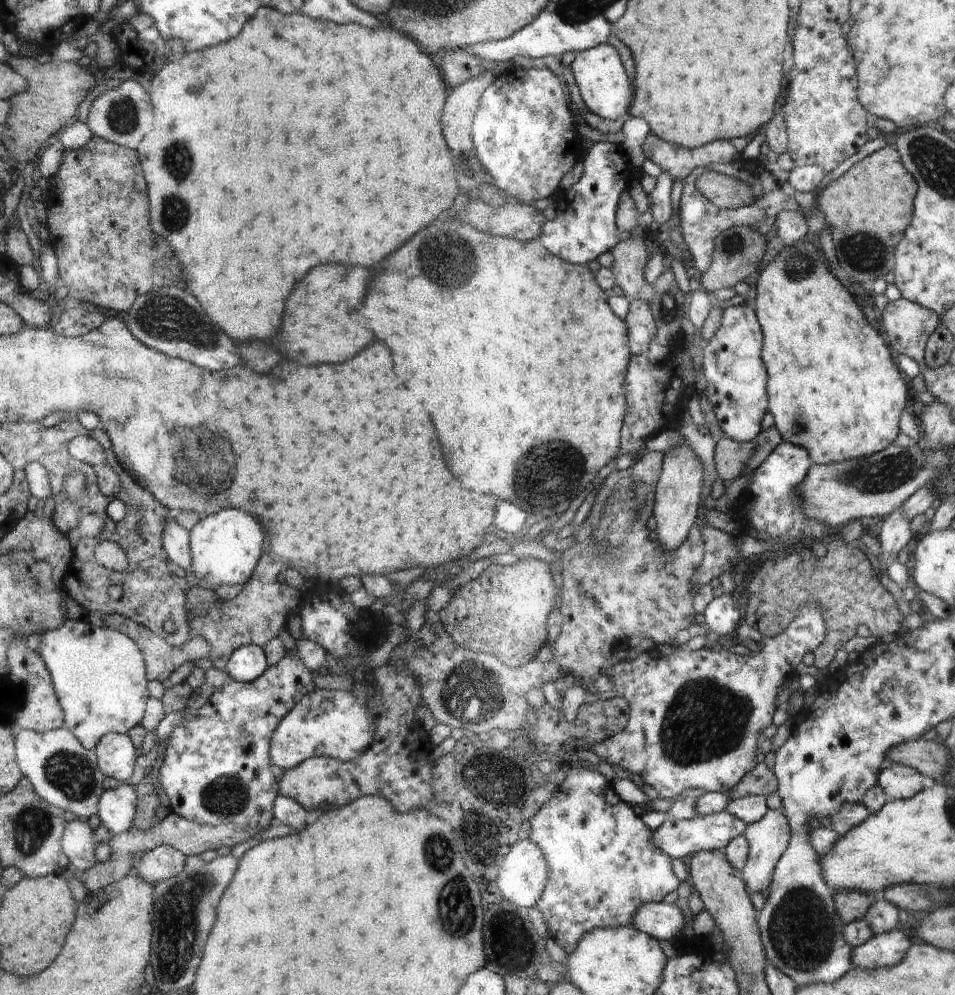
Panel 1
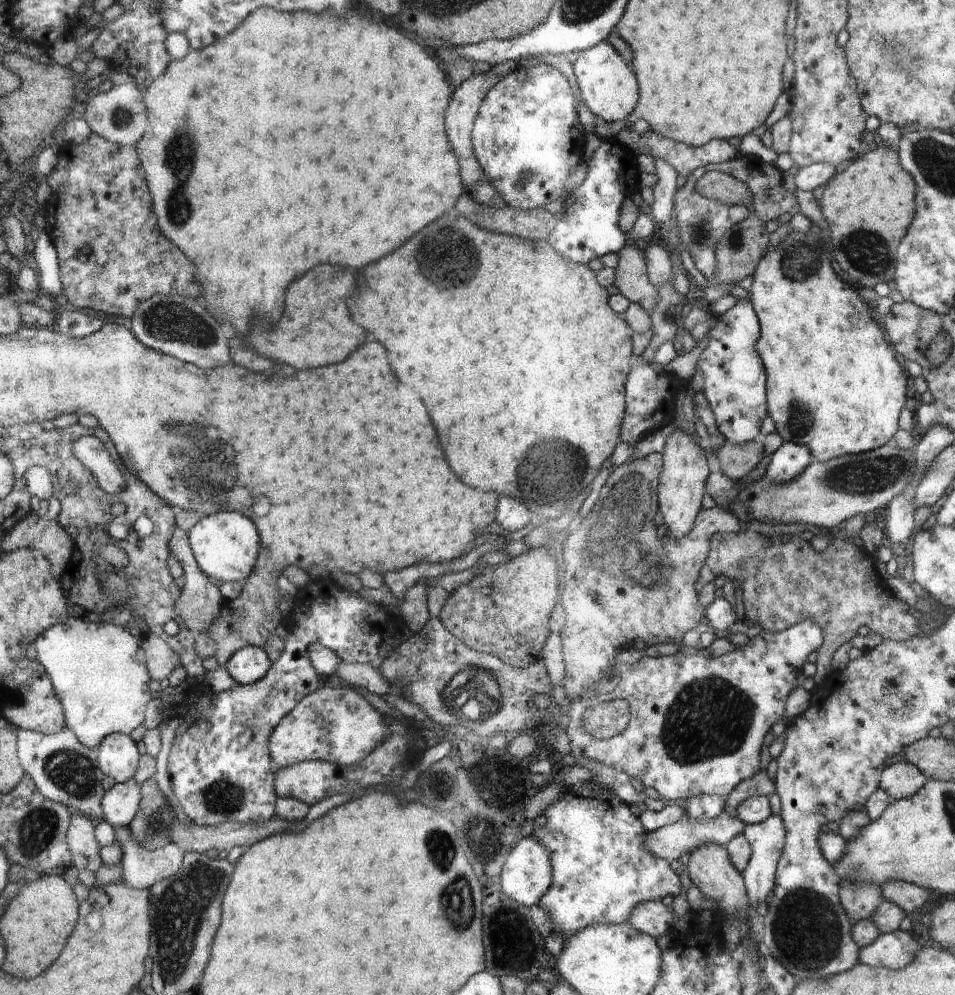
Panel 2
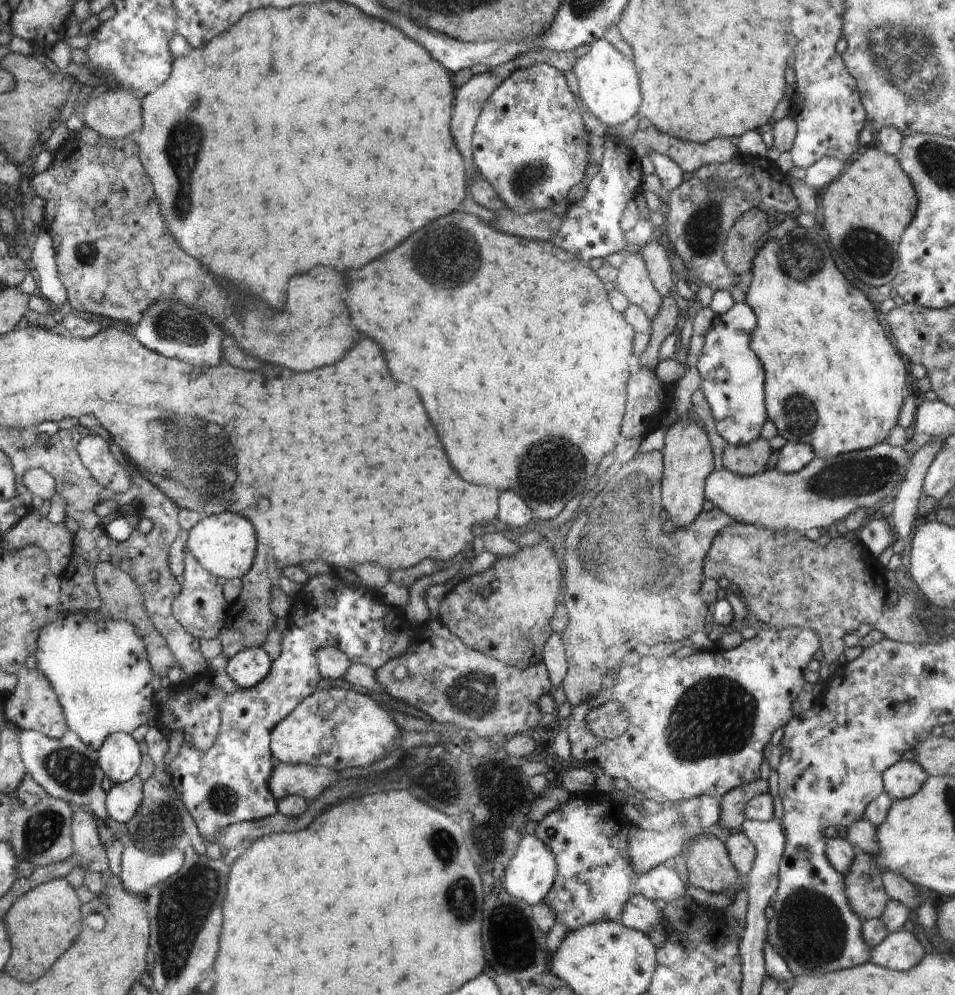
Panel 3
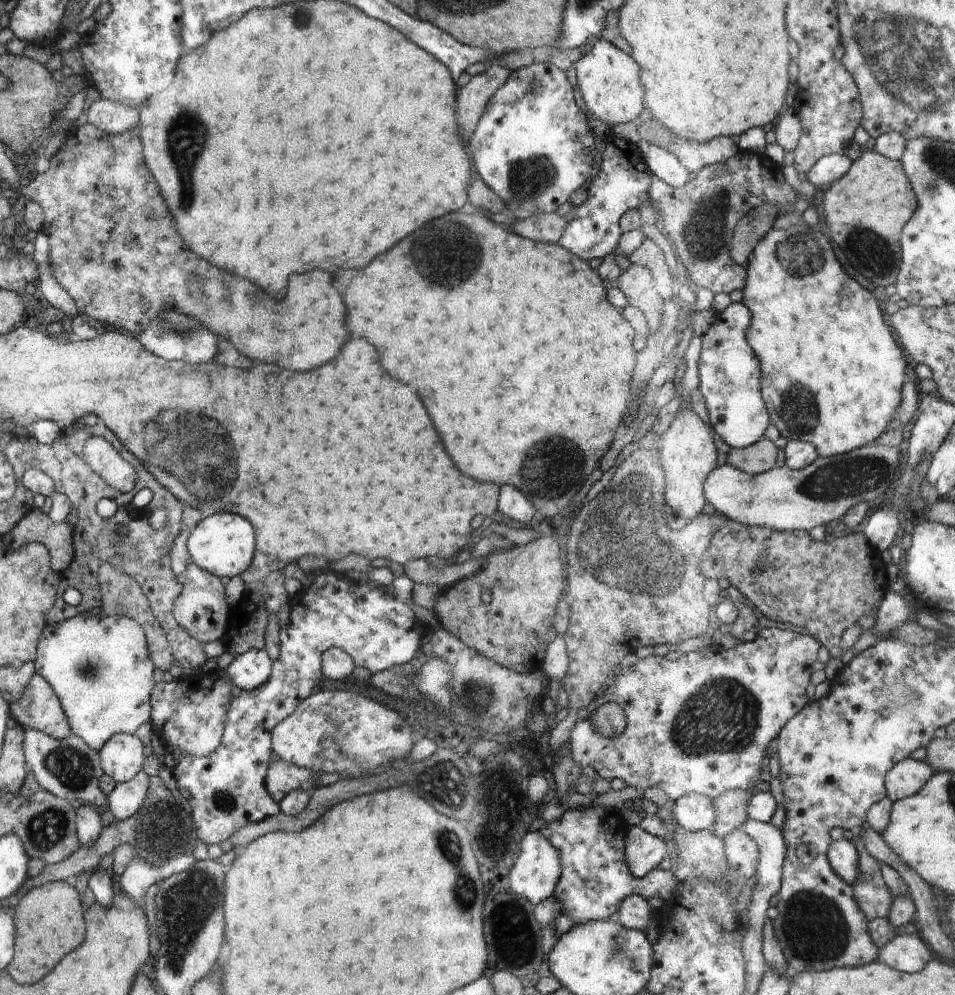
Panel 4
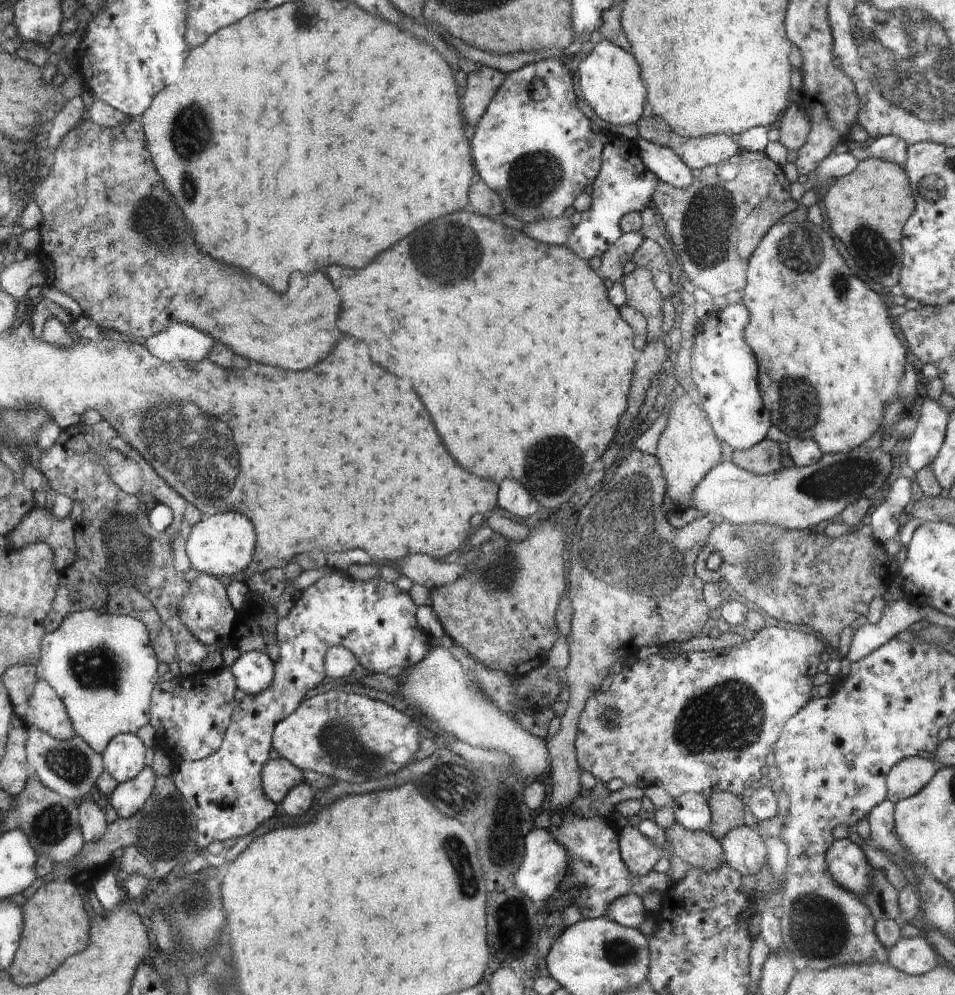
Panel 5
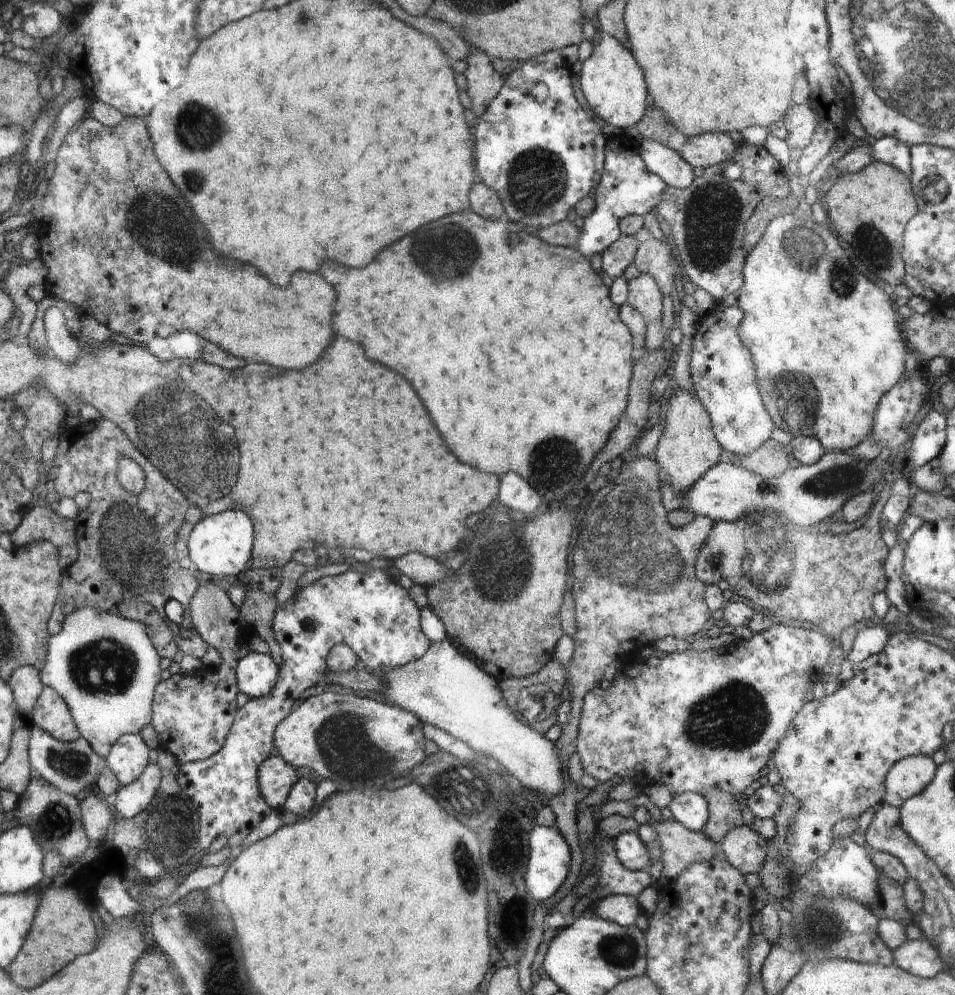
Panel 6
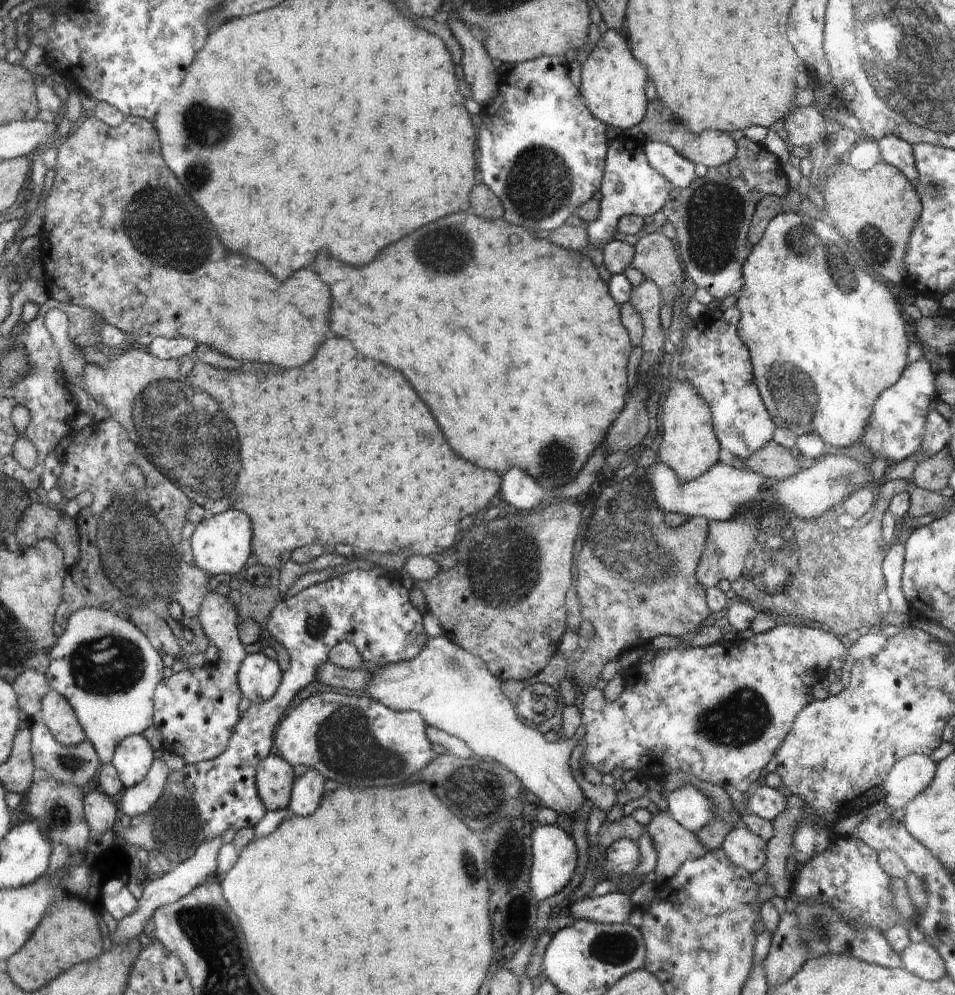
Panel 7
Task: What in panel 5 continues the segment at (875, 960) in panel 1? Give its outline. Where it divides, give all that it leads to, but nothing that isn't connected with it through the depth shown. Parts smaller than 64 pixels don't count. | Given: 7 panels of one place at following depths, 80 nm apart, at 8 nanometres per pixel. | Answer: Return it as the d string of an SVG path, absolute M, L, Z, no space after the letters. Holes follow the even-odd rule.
M923 935L902 937L892 948L887 949L888 962L909 975L925 975L938 966L938 954Z

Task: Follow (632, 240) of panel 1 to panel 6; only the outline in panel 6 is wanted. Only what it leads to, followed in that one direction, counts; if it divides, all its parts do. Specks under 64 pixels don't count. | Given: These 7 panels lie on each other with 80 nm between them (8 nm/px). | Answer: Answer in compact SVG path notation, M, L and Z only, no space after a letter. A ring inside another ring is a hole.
M641 273L640 276L634 280L628 280L627 283L629 286L627 304L642 315L647 328L646 350L648 352L662 350L660 346L666 336L661 321L664 294L658 282L649 274Z

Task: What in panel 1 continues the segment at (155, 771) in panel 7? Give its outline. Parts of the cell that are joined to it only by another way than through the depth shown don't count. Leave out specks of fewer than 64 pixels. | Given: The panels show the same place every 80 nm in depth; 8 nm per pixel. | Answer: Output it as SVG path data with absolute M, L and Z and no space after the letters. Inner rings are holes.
M120 783L116 788L103 792L99 800L99 814L94 823L106 826L111 836L122 835L134 826L135 812L135 785Z

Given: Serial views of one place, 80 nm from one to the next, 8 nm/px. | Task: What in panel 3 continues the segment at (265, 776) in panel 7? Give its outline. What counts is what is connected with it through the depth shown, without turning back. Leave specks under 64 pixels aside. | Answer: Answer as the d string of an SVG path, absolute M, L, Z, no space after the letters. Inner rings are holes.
M277 762L271 776L270 787L276 798L298 795L311 802L336 782L340 782L340 778L334 769L306 763Z

